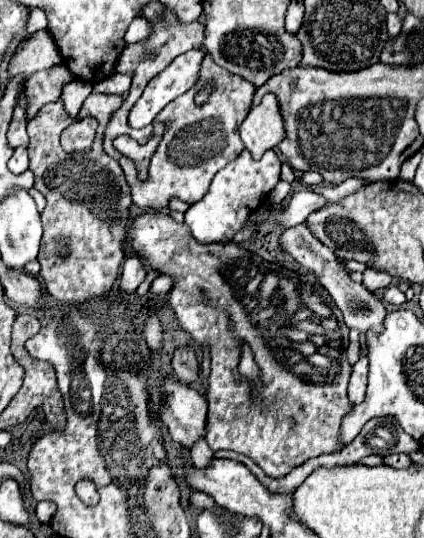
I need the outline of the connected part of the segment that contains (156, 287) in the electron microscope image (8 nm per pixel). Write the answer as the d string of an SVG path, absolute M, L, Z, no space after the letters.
M160 276L160 278L156 278L152 282L150 292L154 292L154 294L168 294L172 290L172 286L174 286L174 280L170 276Z

